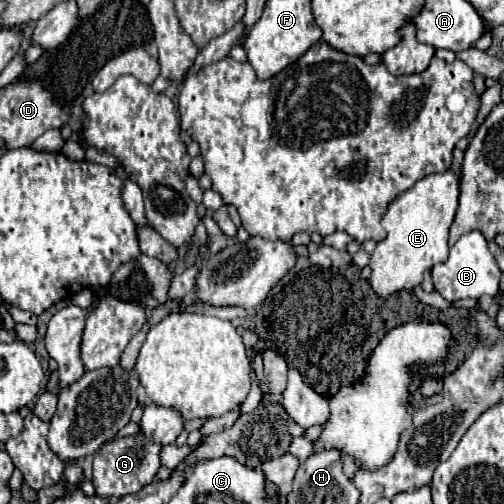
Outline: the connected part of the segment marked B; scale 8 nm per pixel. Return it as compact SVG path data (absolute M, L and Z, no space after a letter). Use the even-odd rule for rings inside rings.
M468 232L456 240L456 244L450 248L450 256L446 262L436 264L432 268L432 280L434 288L446 298L446 300L462 300L462 298L492 298L498 292L498 282L500 282L500 268L488 250L486 238L482 232Z

